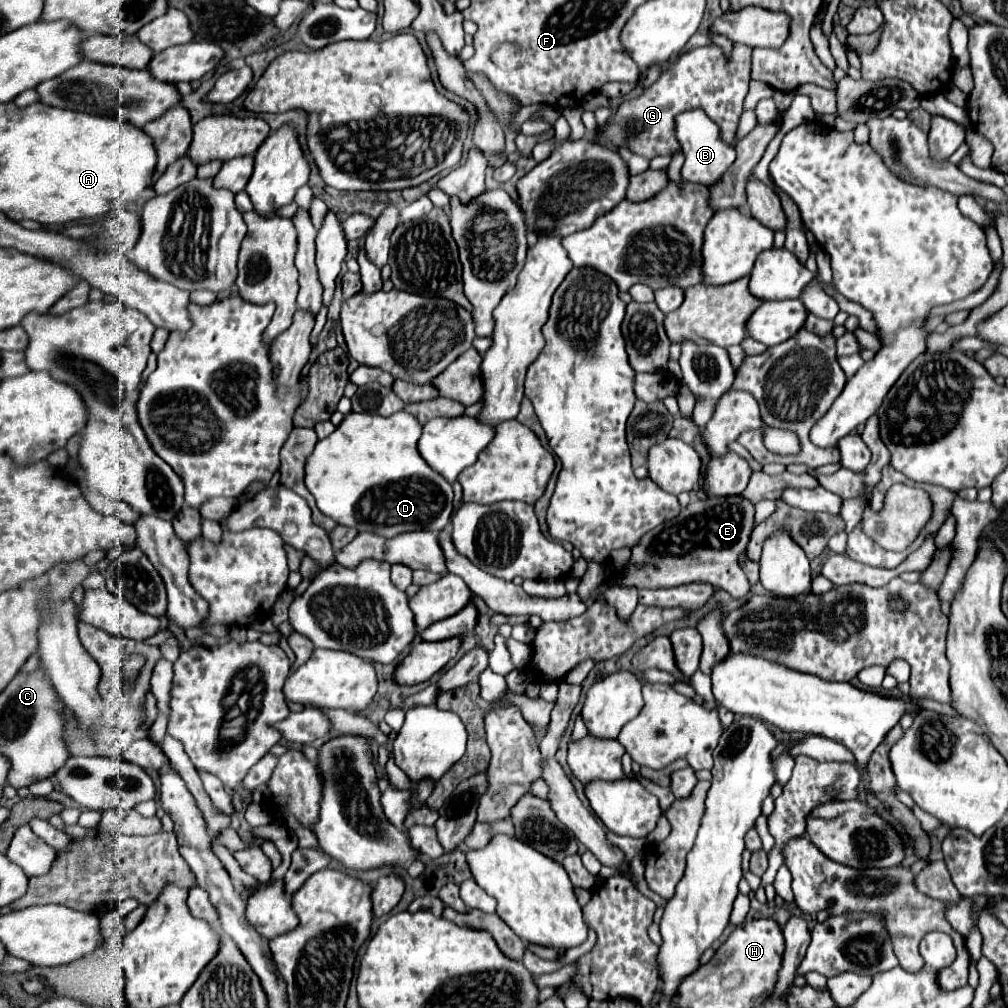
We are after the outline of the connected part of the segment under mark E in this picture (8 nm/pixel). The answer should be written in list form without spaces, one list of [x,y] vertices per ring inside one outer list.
[[[741,495],[713,497],[707,501],[691,497],[689,507],[685,507],[675,519],[655,527],[641,539],[631,553],[631,567],[615,581],[639,589],[703,581],[729,591],[733,597],[743,597],[749,591],[749,581],[739,567],[739,555],[747,549],[753,525],[755,505]]]

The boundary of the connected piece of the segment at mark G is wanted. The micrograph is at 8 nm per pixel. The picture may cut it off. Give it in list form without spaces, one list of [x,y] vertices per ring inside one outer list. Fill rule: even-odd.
[[[717,45],[697,47],[681,55],[677,63],[673,63],[649,89],[643,91],[643,95],[621,101],[621,105],[617,107],[617,111],[613,111],[609,121],[597,127],[593,141],[613,147],[615,151],[627,147],[631,153],[647,159],[659,155],[673,157],[675,153],[681,153],[681,145],[675,137],[673,117],[687,109],[699,107],[709,115],[709,119],[713,119],[719,125],[721,139],[735,147],[735,133],[739,117],[743,113],[743,99],[747,95],[747,85],[751,81],[749,61],[751,49],[745,45],[735,45],[731,59],[725,59]]]

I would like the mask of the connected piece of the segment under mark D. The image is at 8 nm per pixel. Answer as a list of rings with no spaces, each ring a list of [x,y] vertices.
[[[399,411],[391,417],[349,413],[343,423],[325,439],[321,439],[305,463],[305,487],[315,497],[323,515],[331,517],[339,525],[353,527],[359,533],[369,531],[385,539],[393,539],[409,531],[439,533],[451,521],[453,489],[421,459],[417,441],[421,437],[421,425],[413,415]]]

